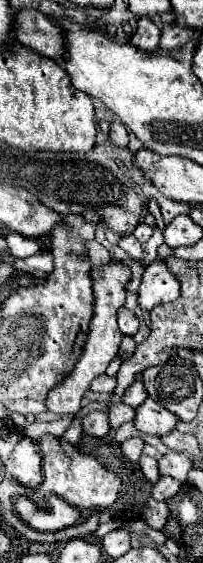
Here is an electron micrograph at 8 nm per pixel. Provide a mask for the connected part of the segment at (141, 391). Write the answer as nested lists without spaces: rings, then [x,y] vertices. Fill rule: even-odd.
[[[135,381],[130,387],[128,387],[121,401],[133,408],[140,406],[148,397],[147,391],[140,381]]]

